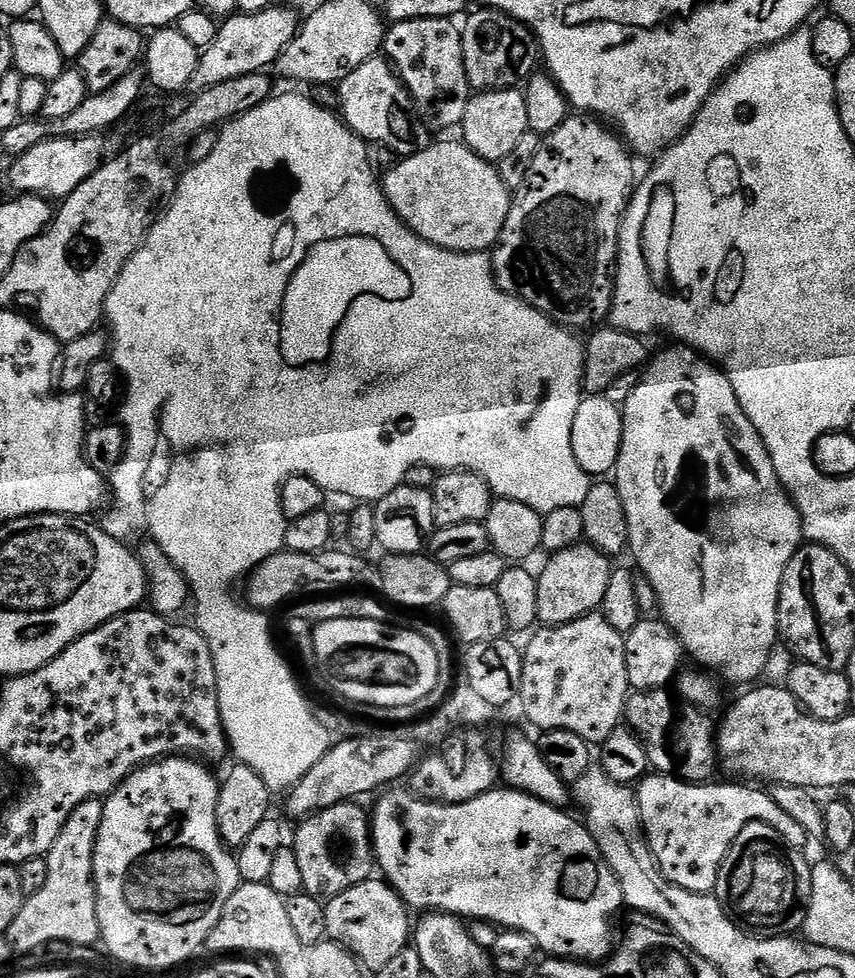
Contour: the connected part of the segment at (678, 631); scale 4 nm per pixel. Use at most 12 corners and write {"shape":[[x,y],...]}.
{"shape":[[649,359],[614,483],[659,615],[759,681],[800,512],[728,375]]}

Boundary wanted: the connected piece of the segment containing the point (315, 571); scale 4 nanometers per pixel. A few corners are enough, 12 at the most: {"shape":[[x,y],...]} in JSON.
{"shape":[[281,550],[247,577],[257,610],[364,576],[355,551]]}

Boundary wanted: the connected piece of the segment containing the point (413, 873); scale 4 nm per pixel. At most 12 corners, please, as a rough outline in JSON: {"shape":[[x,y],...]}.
{"shape":[[497,786],[371,809],[409,909],[614,951],[618,878],[563,807]]}

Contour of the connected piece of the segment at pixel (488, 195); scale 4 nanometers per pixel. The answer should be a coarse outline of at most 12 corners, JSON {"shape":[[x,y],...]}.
{"shape":[[456,140],[405,156],[382,187],[426,242],[496,247],[512,205]]}

